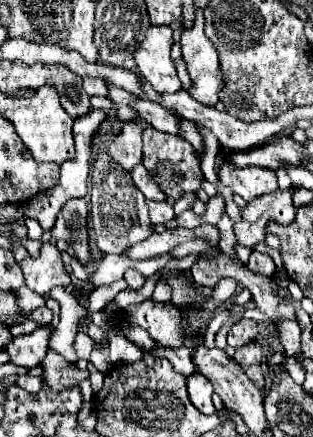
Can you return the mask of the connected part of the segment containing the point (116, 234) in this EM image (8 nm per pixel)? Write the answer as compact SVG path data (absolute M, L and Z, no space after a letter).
M106 152L94 156L92 162L92 186L90 186L90 218L92 236L104 254L122 254L126 246L136 244L138 238L148 238L152 234L152 224L148 218L146 198L134 186L130 172L122 172L118 164L110 164Z

